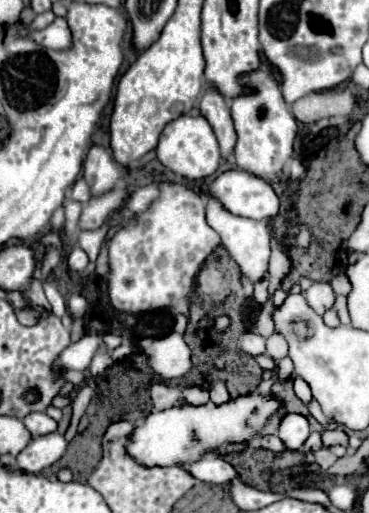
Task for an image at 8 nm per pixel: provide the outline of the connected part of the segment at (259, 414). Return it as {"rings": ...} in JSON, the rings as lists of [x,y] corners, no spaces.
{"rings":[[[256,393],[242,395],[238,399],[230,399],[224,405],[202,405],[192,407],[188,403],[152,413],[146,417],[144,425],[138,425],[128,441],[128,453],[146,467],[152,465],[190,465],[200,461],[208,455],[210,449],[222,447],[226,443],[244,443],[252,441],[258,429],[262,429],[272,413],[276,413],[280,407],[278,399],[270,393],[266,397],[258,397]]]}

